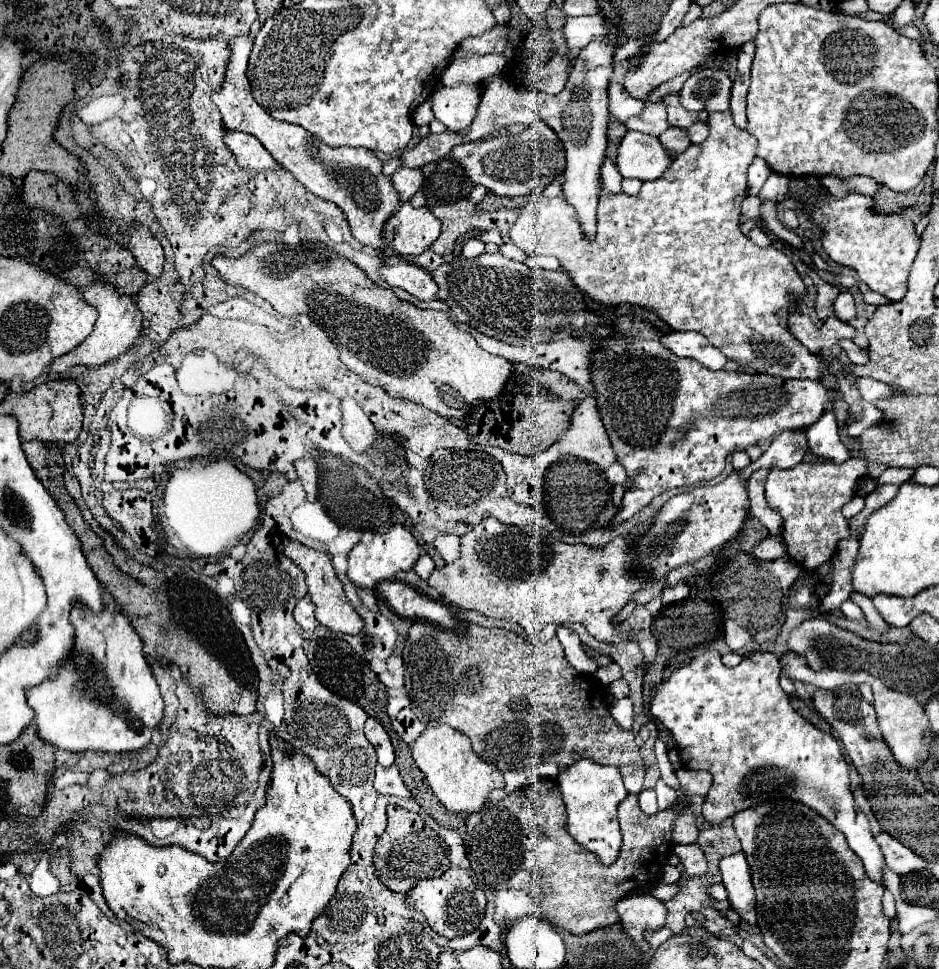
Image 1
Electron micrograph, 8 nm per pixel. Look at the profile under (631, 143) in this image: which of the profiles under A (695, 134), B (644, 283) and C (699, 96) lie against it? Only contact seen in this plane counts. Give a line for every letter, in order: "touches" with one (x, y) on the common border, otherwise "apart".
A: apart
B: touches (662, 174)
C: apart

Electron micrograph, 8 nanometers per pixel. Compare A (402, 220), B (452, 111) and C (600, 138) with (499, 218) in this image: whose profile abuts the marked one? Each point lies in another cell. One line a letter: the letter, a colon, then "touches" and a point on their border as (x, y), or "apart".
A: touches (439, 221)
B: apart
C: apart

